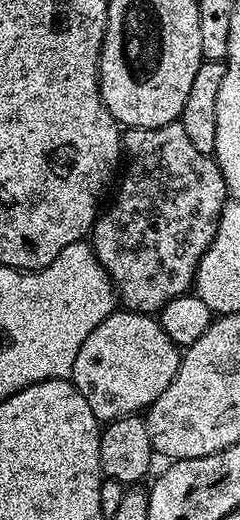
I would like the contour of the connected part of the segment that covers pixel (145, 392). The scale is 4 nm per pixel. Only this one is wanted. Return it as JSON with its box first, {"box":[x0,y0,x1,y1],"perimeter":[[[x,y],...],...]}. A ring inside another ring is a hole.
{"box":[72,311,180,423],"perimeter":[[[115,311],[84,339],[80,355],[76,355],[72,380],[88,407],[92,407],[92,415],[99,423],[109,423],[150,406],[172,383],[179,364],[180,347],[168,339],[157,316]]]}

